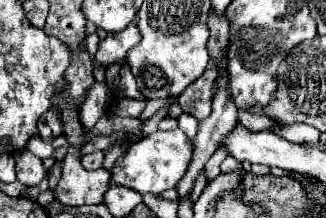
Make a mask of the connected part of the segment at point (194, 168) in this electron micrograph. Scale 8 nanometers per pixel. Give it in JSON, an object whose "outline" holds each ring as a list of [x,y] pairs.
{"outline":[[[219,71],[219,75],[221,79],[219,79],[217,95],[213,99],[213,111],[207,119],[199,121],[199,133],[195,137],[197,153],[193,153],[193,161],[189,163],[185,177],[177,185],[181,199],[187,197],[187,193],[193,189],[195,177],[201,173],[209,157],[215,153],[217,145],[221,145],[221,141],[237,125],[237,107],[233,105],[233,101],[229,101],[229,93],[227,93],[227,81],[229,81],[227,71]]]}

